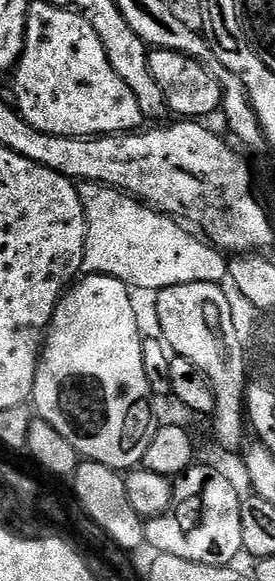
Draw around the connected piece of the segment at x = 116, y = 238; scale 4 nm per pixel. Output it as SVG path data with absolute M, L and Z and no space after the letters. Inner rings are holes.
M83 183L78 186L78 190L87 220L83 269L88 274L115 277L128 287L150 291L181 283L217 285L228 280L228 258L202 236L180 224L176 218L160 213L158 209L144 205L110 185Z

